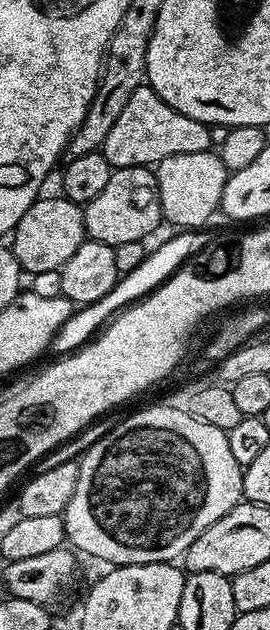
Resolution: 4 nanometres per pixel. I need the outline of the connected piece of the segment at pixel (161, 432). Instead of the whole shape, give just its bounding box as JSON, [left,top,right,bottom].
[64,403,244,566]

